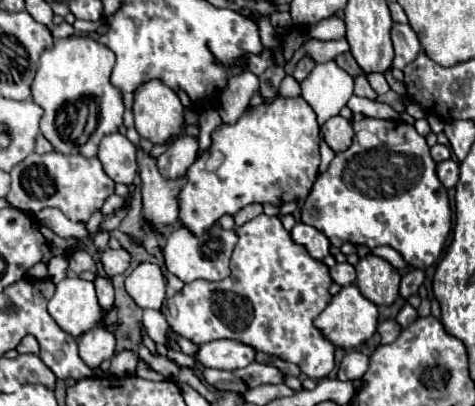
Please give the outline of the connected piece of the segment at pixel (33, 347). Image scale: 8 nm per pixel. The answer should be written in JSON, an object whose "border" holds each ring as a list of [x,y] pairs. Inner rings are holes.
{"border":[[[31,335],[23,337],[23,341],[21,341],[19,347],[17,347],[17,353],[33,353],[33,355],[37,355],[37,353],[39,353],[39,343],[37,343],[37,339],[31,337]]]}

